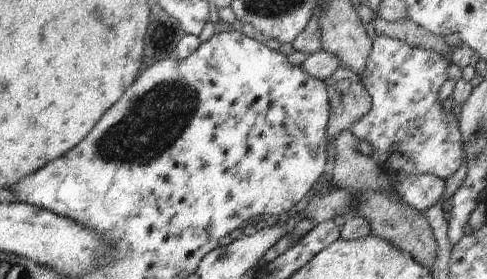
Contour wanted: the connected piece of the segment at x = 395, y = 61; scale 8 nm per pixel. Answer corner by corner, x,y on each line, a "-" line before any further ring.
378,36
373,41
365,68
359,73
361,84
371,95
371,110
359,117
349,130
354,137
372,145
370,158
380,166
384,177
394,173
398,182
410,176
430,174
445,181
460,169
465,153
456,111
444,111
438,96
438,90
447,79
448,64
448,59
435,51
417,48
394,38

